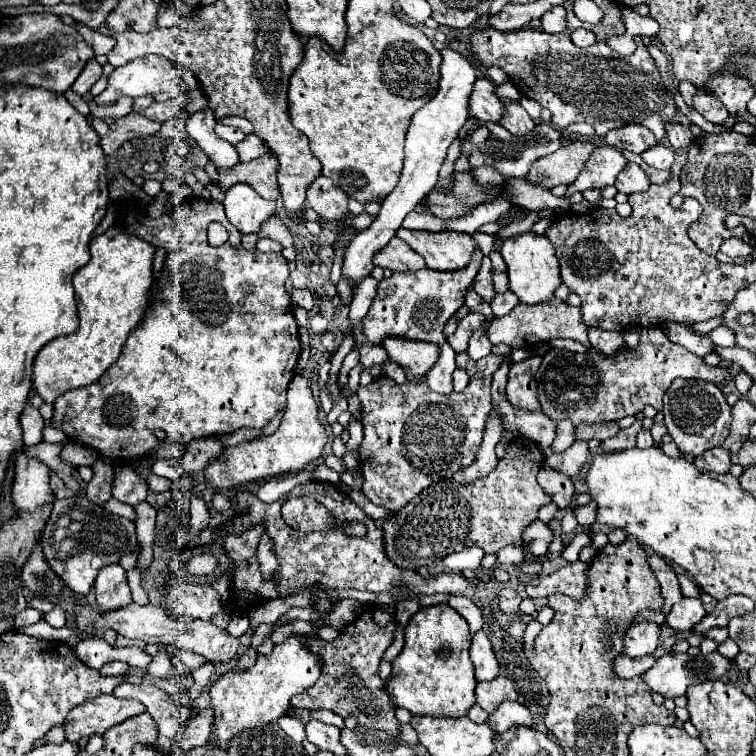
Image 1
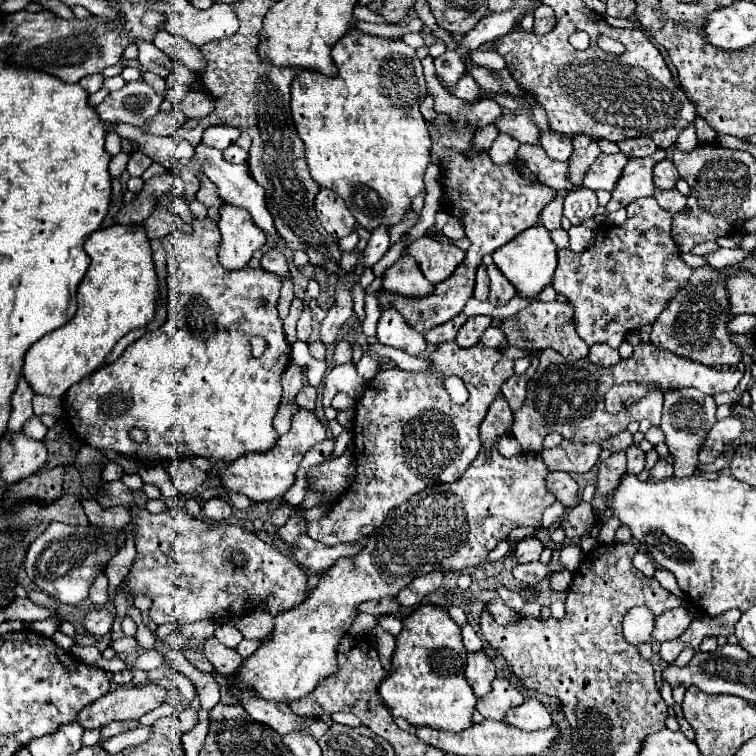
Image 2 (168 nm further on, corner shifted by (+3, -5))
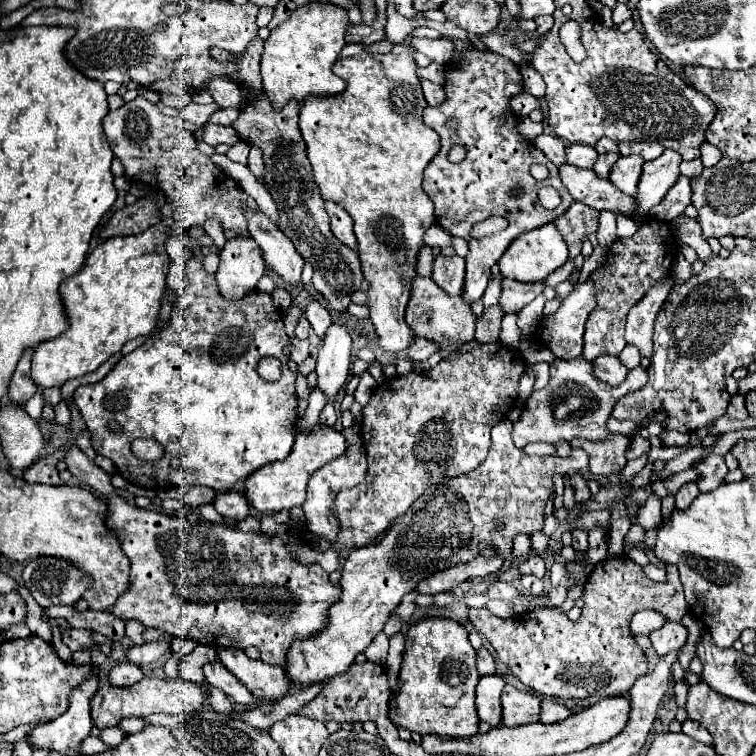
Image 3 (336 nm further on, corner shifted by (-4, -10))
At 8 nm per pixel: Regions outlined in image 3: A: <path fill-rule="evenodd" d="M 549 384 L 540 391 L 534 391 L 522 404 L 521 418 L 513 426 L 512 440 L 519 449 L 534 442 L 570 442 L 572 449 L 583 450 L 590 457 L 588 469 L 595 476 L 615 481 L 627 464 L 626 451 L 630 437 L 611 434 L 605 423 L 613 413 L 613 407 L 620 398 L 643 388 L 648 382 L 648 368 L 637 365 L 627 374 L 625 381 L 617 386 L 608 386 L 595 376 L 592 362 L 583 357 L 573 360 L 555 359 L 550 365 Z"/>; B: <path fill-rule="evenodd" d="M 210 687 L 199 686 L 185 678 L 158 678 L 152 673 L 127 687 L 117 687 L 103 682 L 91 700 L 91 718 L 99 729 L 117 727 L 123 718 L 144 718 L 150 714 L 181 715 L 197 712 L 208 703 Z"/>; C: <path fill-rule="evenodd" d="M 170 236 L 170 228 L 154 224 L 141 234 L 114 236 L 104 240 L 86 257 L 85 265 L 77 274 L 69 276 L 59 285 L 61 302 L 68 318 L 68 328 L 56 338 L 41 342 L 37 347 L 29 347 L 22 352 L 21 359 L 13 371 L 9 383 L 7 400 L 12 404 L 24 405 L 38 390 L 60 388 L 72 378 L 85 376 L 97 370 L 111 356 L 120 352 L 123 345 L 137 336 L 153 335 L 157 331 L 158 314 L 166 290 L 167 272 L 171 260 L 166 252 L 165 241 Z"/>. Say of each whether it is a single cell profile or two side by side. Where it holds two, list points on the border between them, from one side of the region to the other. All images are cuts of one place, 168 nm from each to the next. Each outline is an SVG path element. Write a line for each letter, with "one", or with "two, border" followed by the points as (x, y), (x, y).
A: two, border (610, 433), (596, 441), (581, 438), (573, 438), (569, 441)
B: one
C: two, border (36, 347), (31, 357), (29, 375), (39, 389)

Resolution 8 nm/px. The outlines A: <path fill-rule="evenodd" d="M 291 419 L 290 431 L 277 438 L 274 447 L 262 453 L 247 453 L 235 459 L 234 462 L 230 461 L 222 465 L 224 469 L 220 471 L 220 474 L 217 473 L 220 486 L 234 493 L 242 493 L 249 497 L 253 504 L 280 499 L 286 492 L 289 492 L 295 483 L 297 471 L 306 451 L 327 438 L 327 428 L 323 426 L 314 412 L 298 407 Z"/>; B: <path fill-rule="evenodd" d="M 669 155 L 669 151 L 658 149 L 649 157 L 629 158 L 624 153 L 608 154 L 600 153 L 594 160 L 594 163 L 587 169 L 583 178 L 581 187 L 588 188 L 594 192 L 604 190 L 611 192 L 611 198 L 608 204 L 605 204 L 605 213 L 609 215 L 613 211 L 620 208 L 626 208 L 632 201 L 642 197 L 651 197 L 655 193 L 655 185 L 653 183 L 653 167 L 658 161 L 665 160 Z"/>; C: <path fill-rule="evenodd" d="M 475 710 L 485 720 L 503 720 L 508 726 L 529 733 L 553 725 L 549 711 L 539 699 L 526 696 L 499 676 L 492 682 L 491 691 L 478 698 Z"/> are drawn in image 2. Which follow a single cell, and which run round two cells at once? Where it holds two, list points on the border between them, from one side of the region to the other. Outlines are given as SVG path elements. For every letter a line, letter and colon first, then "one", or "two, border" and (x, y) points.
A: one
B: two, border (629, 158), (621, 170), (613, 189), (610, 191)
C: two, border (526, 696), (519, 704), (510, 708), (504, 714), (503, 720)

